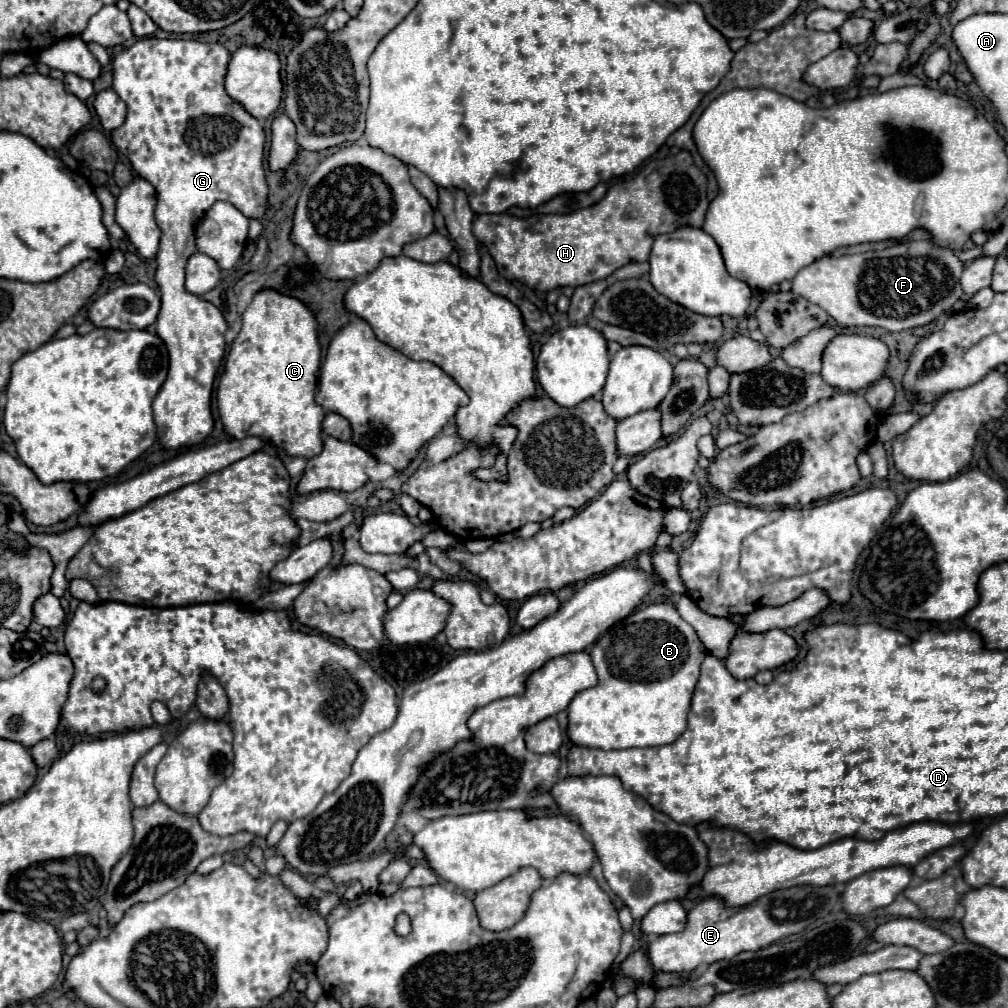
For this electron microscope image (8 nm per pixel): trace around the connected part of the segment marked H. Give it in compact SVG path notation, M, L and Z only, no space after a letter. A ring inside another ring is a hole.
M682 150L682 152L676 154L676 156L668 156L668 158L662 158L662 160L654 158L654 160L648 160L646 164L664 164L664 166L644 166L636 176L632 176L632 178L628 178L628 180L622 180L622 182L614 184L614 186L606 192L606 196L604 196L598 204L594 204L594 206L590 206L590 208L584 208L584 210L578 210L578 212L572 212L572 214L546 214L546 216L530 216L530 218L512 218L510 214L500 214L500 218L498 218L496 214L482 214L482 216L476 216L476 220L474 220L474 236L486 246L486 250L490 252L490 256L492 256L494 262L496 262L498 272L500 272L504 278L508 278L508 280L518 280L518 282L526 284L526 286L532 288L532 290L548 292L548 290L554 290L554 288L558 288L558 286L572 286L572 288L576 288L576 286L582 286L582 284L590 284L590 282L596 282L596 280L604 280L604 278L608 278L614 270L618 270L618 268L624 266L624 264L648 260L650 244L652 244L654 236L666 234L666 232L674 232L676 228L680 228L680 226L684 226L684 224L686 224L686 226L700 228L702 222L704 222L706 208L708 208L706 178L704 178L704 174L694 166L690 152Z

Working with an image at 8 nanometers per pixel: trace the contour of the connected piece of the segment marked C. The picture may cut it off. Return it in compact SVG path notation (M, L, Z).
M262 290L254 296L244 310L242 328L230 346L224 372L216 390L218 414L224 424L224 432L242 440L256 436L272 446L284 450L288 456L312 458L322 452L322 418L324 410L314 402L314 390L320 370L320 346L316 336L316 320L312 312L296 298L284 296L274 290Z

